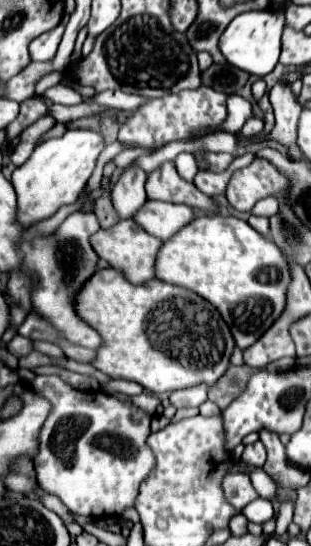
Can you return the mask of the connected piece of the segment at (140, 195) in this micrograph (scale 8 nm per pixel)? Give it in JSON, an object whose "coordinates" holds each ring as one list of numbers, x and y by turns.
{"coordinates":[[129,164,123,168,119,180,113,186,113,194,111,194,115,210,119,212,121,218,131,218,133,212,137,212,145,204,147,200,145,178,147,174,135,164]]}

